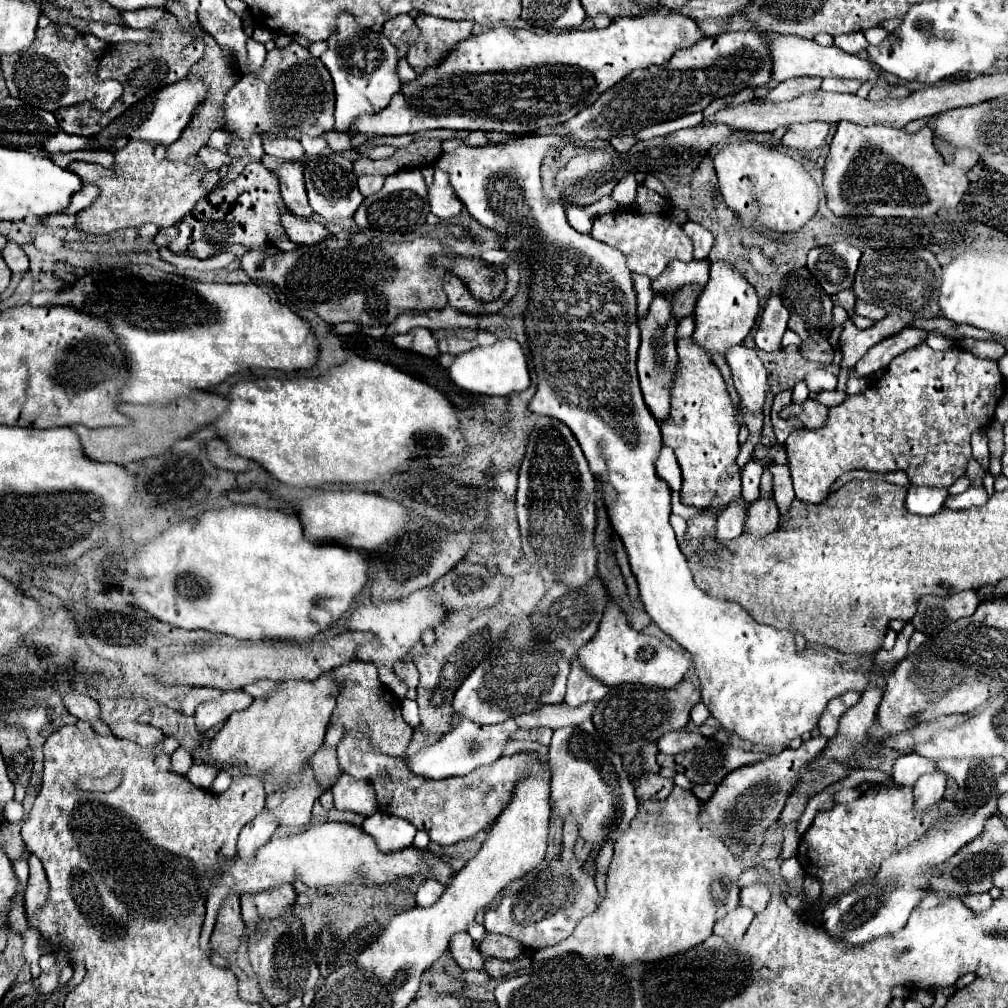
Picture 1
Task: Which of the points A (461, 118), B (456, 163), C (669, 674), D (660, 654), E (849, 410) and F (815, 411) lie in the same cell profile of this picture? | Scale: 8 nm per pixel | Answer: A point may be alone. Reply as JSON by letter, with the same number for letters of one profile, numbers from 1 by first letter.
{"A":1,"B":2,"C":3,"D":3,"E":4,"F":5}

